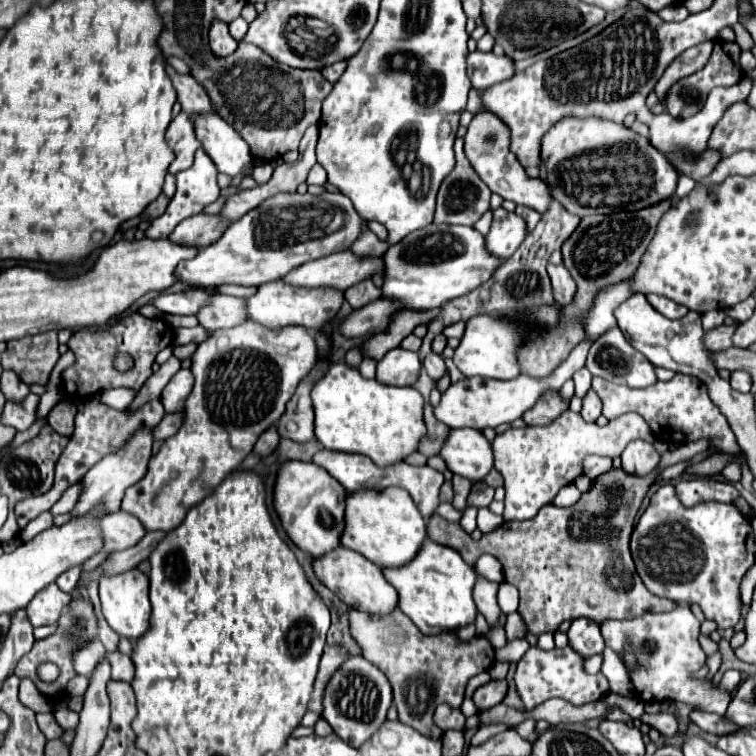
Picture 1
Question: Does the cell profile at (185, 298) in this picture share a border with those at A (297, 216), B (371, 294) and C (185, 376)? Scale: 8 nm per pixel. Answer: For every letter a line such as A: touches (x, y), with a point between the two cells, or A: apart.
A: touches (199, 287)
B: apart
C: apart

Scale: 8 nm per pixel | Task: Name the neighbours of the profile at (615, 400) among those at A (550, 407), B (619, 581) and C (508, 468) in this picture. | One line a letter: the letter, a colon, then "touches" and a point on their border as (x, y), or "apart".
A: apart
B: touches (697, 440)
C: touches (646, 422)

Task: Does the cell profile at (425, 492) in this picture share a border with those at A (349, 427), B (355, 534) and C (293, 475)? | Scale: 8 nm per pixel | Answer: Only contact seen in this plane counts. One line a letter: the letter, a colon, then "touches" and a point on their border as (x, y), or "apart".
A: touches (362, 454)
B: touches (400, 488)
C: touches (331, 475)

